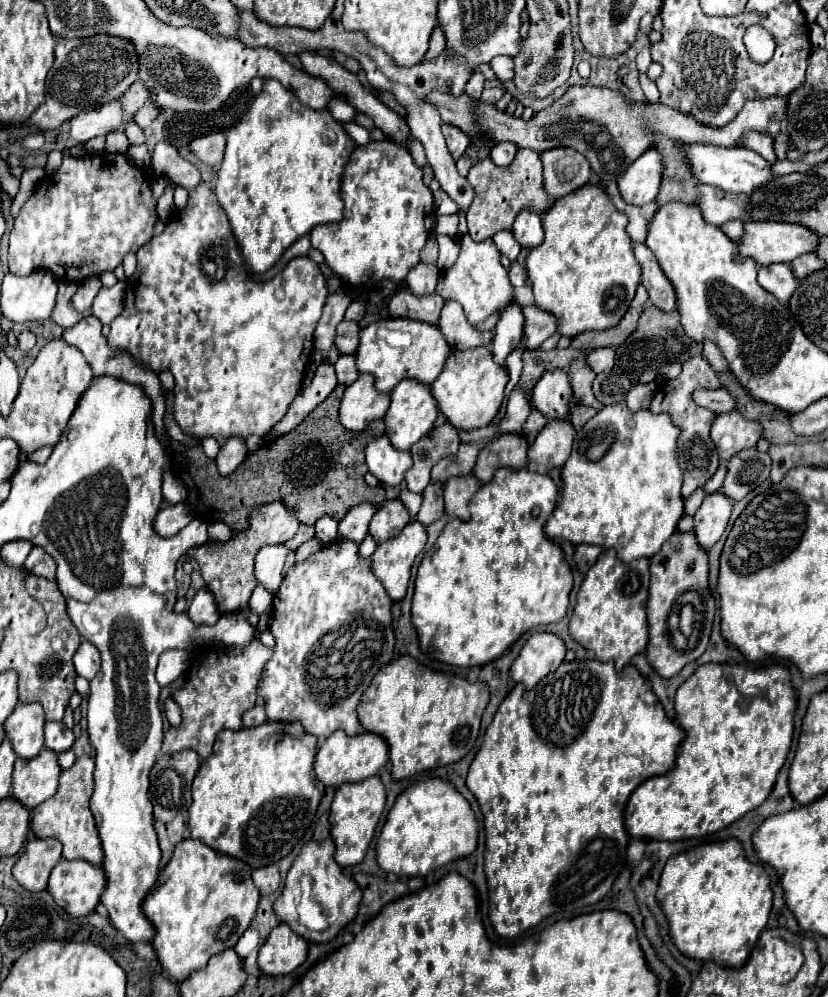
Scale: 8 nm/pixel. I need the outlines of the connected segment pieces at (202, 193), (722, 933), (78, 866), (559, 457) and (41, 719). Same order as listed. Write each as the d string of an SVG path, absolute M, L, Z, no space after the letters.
M199 183L191 193L189 193L189 201L187 207L183 211L177 211L177 219L173 217L167 227L163 229L163 233L153 235L139 251L137 251L137 271L133 273L133 277L129 279L127 285L127 295L125 295L125 309L123 313L111 323L111 333L107 337L109 345L113 347L121 347L125 351L129 351L139 363L147 365L153 371L161 371L161 369L169 369L175 377L175 421L179 423L179 427L183 429L183 433L189 435L197 435L201 439L205 437L215 437L217 441L225 441L227 437L247 437L251 433L255 435L265 435L269 433L269 429L281 421L283 413L287 411L287 405L295 399L295 395L301 391L301 383L305 377L305 369L307 363L311 359L313 353L313 331L315 325L323 313L325 301L329 297L329 289L327 289L327 279L323 277L323 273L319 271L319 267L315 263L309 261L309 257L297 257L293 261L289 261L281 273L277 273L273 279L269 281L255 281L247 275L237 239L229 227L229 219L225 215L225 211L221 209L221 205L217 203L217 197L213 195L213 191L205 189L203 183Z
M739 839L703 843L689 851L669 857L657 891L657 901L663 907L671 937L677 949L693 959L711 959L717 965L739 967L745 965L749 959L751 949L755 947L759 933L765 929L771 907L773 907L773 891L769 887L771 879L761 865L753 865L747 861L743 845Z
M61 859L49 877L49 893L55 903L73 917L85 917L95 911L107 877L103 867L91 865L83 859Z
M567 419L549 421L535 443L529 447L529 461L547 465L547 467L563 467L571 453L571 443L575 437L575 429Z
M19 703L5 721L5 733L19 757L31 759L43 749L45 713L39 703Z

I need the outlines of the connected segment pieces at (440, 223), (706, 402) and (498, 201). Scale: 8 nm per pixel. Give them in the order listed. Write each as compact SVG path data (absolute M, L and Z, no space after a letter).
M443 215L435 219L437 233L445 233L449 237L457 237L459 233L459 217L457 215Z
M697 389L695 403L703 405L713 413L731 413L737 409L737 401L727 393L727 389L715 389L715 391Z
M519 149L515 161L507 167L497 167L491 159L483 159L475 167L471 167L467 181L475 189L473 203L467 209L467 229L471 239L475 241L485 241L493 237L497 231L511 229L515 215L527 205L537 207L537 211L545 211L553 203L543 193L539 153L531 149Z

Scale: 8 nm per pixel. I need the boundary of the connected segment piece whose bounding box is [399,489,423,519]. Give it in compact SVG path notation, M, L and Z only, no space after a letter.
M403 489L401 491L401 495L399 495L399 499L405 503L405 507L409 509L409 513L411 513L411 519L415 519L415 515L417 515L417 511L419 511L419 507L421 507L421 495L417 495L417 493L411 493L411 491L407 491L407 489Z

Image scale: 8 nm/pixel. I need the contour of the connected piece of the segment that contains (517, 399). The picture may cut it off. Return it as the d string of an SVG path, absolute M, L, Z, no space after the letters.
M517 387L511 391L505 413L499 421L501 433L521 433L527 417L531 413L531 393Z

